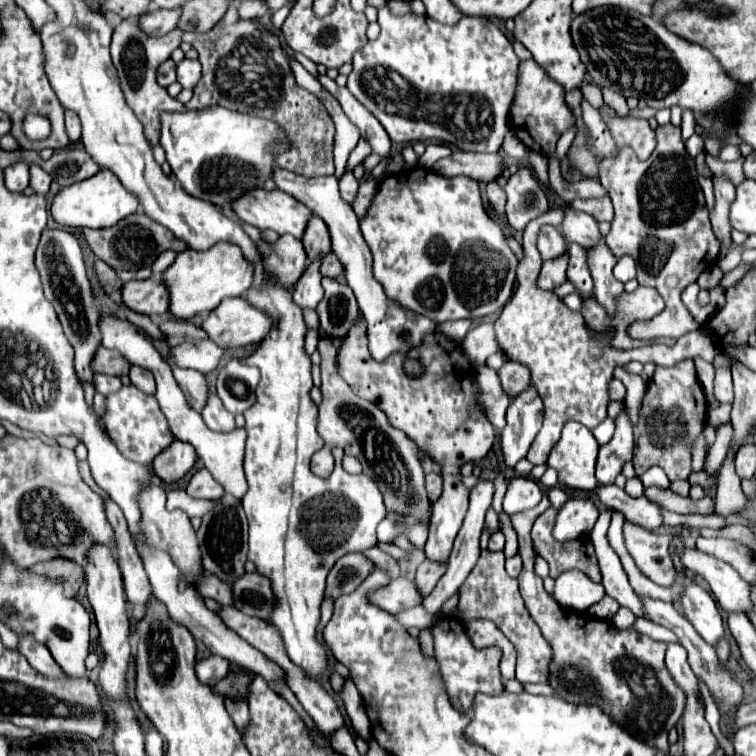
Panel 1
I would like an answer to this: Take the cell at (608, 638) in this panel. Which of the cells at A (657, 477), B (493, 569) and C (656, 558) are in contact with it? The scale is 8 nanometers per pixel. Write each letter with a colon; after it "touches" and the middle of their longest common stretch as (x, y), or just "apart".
A: apart
B: touches (538, 628)
C: apart

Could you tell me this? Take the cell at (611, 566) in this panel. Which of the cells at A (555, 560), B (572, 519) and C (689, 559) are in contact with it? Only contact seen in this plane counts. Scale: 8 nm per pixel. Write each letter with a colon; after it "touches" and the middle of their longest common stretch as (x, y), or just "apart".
A: touches (596, 558)
B: touches (594, 525)
C: apart

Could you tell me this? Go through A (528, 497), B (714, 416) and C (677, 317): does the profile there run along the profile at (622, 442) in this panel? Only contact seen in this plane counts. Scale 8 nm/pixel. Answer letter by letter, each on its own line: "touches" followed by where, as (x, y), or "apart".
A: apart
B: apart
C: apart

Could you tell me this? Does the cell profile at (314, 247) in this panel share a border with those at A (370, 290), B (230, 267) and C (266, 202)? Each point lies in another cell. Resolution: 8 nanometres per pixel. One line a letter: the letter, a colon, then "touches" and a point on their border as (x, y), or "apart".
A: touches (328, 230)
B: apart
C: touches (306, 227)

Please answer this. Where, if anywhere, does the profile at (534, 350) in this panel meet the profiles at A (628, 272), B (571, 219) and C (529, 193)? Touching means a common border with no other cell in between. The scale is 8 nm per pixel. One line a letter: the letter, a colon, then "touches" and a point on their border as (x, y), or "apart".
A: apart
B: touches (563, 217)
C: touches (535, 218)

